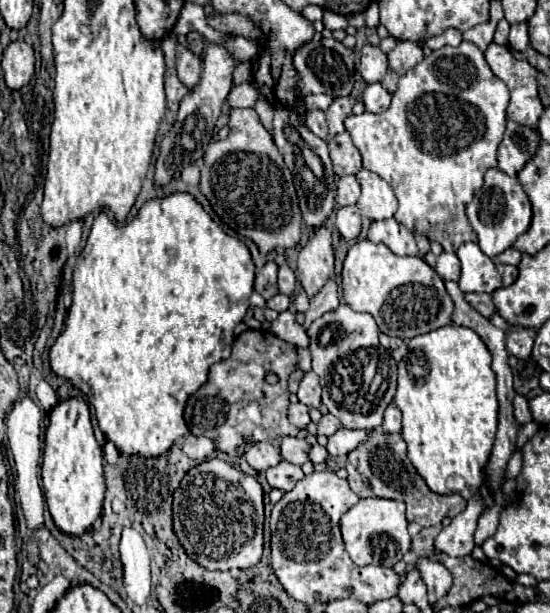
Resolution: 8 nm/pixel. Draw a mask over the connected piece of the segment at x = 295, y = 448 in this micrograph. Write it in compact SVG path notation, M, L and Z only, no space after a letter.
M286 436L282 440L282 458L288 460L290 464L302 466L304 462L308 462L308 452L310 452L310 444L306 440L294 438L294 436Z

